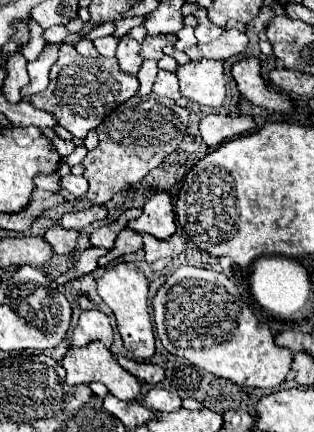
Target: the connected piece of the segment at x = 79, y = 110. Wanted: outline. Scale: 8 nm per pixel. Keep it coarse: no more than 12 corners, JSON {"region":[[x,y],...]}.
{"region":[[63,44],[29,98],[85,138],[139,88],[115,58]]}

